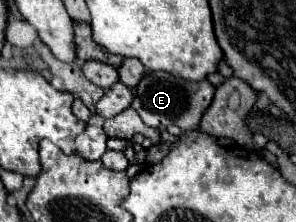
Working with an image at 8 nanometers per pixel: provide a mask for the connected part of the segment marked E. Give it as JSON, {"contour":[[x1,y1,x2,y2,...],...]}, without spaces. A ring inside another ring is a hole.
{"contour":[[150,72,138,84,132,108,140,114,146,126,162,128,162,126,176,124,182,130,194,130,200,126,200,118,206,112,206,108,212,104,212,98,214,98,214,86,208,80,188,82,166,72]]}

